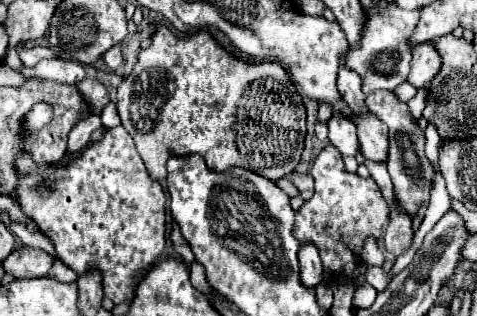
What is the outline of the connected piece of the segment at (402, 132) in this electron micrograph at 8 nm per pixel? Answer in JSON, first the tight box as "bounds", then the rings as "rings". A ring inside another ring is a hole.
{"bounds":[366,90,432,214],"rings":[[[378,90],[374,94],[370,94],[366,98],[366,106],[368,110],[382,120],[384,124],[388,124],[390,128],[390,152],[388,152],[388,174],[392,178],[394,184],[394,194],[400,202],[400,206],[406,210],[406,214],[418,214],[418,206],[420,202],[430,198],[430,186],[432,186],[432,164],[428,162],[426,154],[424,154],[424,134],[418,128],[418,124],[414,122],[414,118],[408,114],[408,106],[402,104],[394,92],[388,90]]]}

